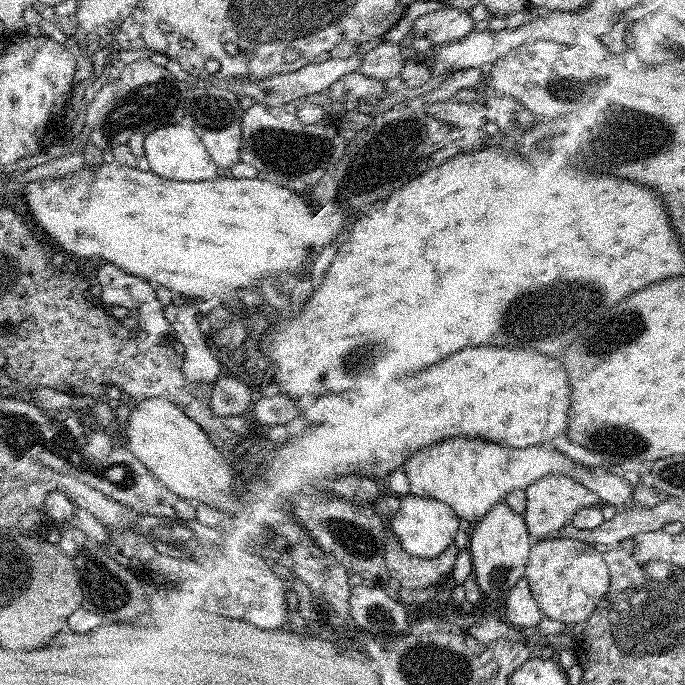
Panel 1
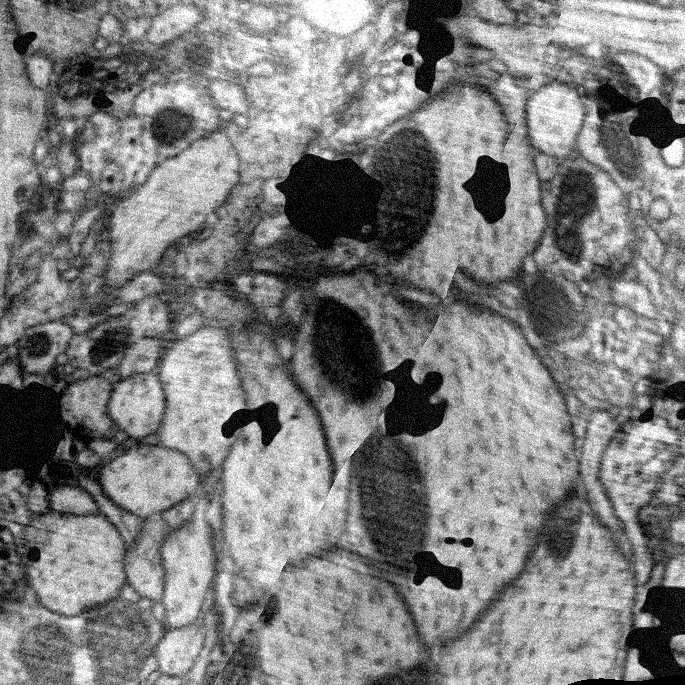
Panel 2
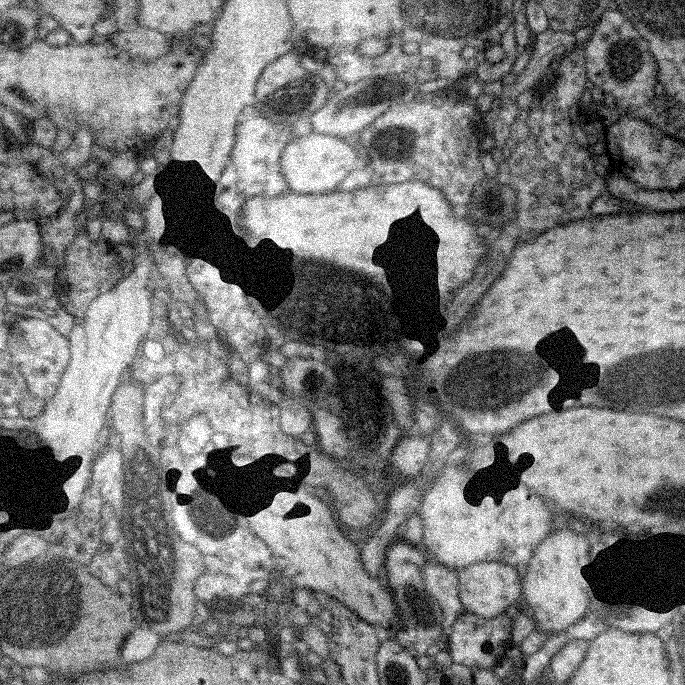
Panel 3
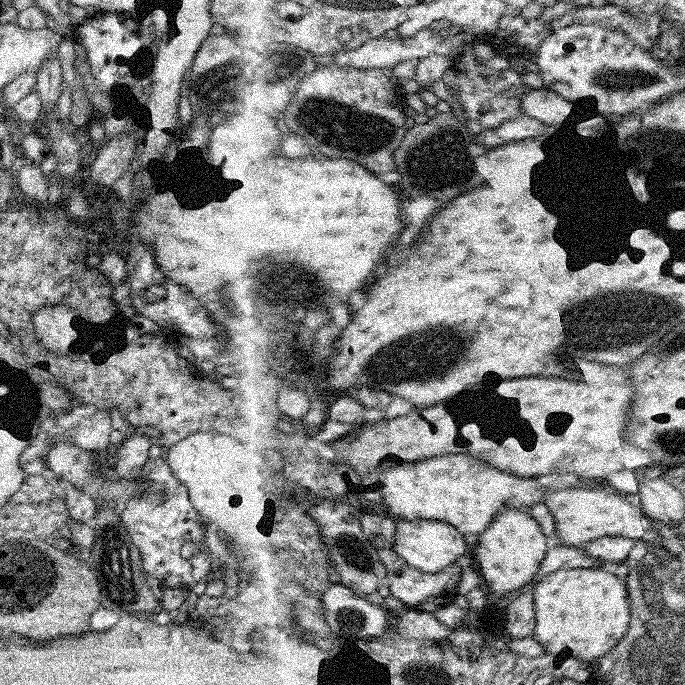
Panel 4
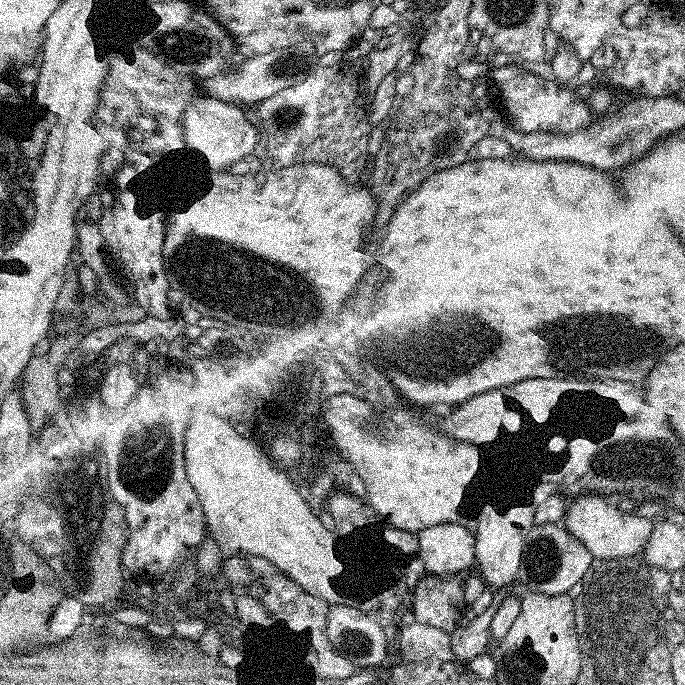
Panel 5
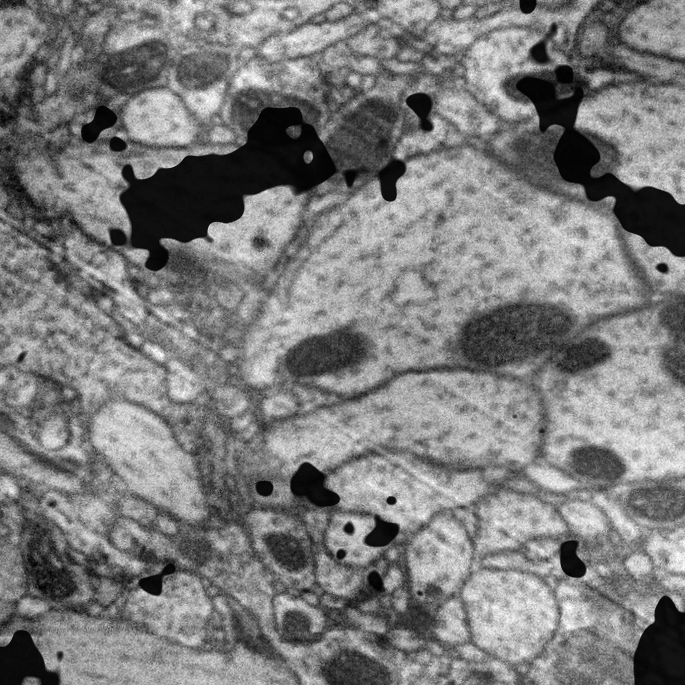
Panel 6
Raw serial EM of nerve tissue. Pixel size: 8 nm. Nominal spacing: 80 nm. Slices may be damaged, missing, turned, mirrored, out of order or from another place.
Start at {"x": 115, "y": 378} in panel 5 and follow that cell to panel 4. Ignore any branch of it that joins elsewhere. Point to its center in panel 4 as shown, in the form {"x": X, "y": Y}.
{"x": 133, "y": 456}

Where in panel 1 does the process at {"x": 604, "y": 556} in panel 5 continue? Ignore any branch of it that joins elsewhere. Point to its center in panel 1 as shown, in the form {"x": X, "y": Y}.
{"x": 550, "y": 504}

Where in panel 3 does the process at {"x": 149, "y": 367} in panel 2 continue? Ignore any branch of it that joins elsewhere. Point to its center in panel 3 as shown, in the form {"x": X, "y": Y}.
{"x": 444, "y": 582}

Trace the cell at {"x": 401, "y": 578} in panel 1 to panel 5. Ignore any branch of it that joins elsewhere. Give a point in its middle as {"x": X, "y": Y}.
{"x": 445, "y": 603}

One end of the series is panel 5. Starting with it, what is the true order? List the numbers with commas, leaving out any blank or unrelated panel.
5, 3, 2, 4, 6, 1

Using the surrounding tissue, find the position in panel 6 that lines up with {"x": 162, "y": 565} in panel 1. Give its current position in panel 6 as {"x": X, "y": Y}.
{"x": 111, "y": 561}

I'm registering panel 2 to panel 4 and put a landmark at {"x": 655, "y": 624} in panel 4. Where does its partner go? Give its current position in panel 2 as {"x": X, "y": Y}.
{"x": 80, "y": 639}

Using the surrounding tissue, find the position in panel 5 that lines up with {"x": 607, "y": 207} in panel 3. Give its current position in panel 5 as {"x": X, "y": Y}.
{"x": 477, "y": 150}

